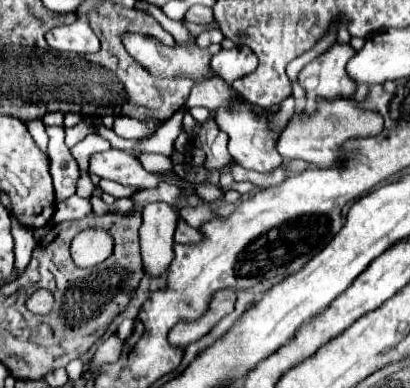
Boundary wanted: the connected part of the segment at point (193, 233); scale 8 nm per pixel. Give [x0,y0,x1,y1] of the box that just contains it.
[174,219,204,243]

